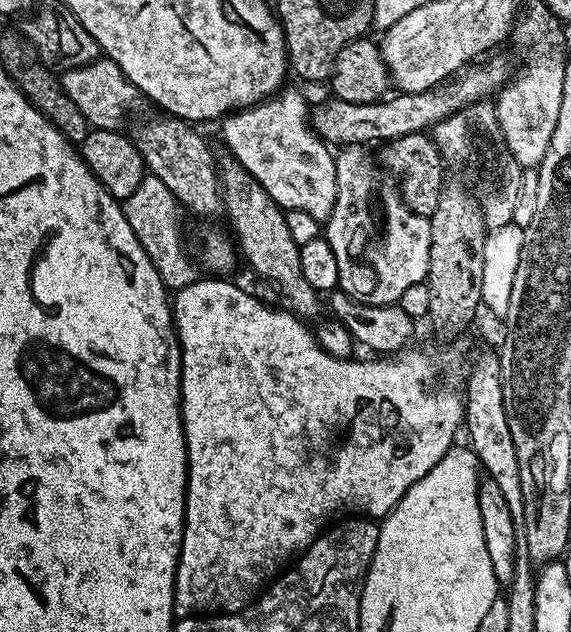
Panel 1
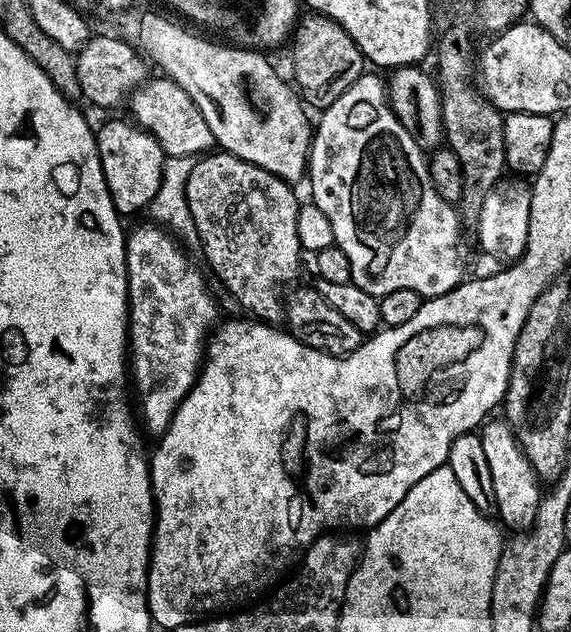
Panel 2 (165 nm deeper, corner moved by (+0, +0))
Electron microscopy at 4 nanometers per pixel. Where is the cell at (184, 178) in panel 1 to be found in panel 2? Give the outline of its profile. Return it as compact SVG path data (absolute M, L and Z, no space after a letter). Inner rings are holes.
M223 150L201 157L188 176L186 200L207 264L231 296L248 311L245 313L263 323L276 324L283 319L286 289L296 282L300 272L302 249L298 242L297 214L301 203L294 191L280 177Z

